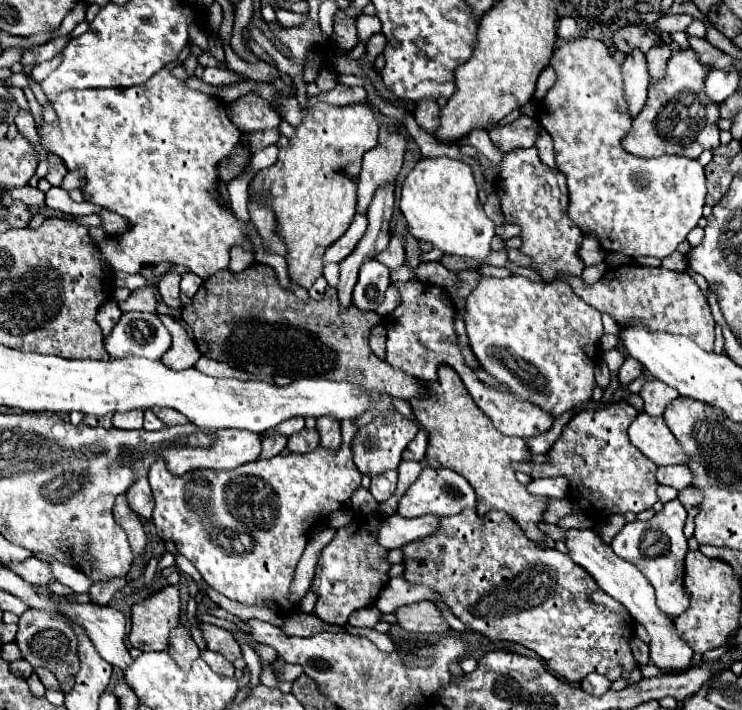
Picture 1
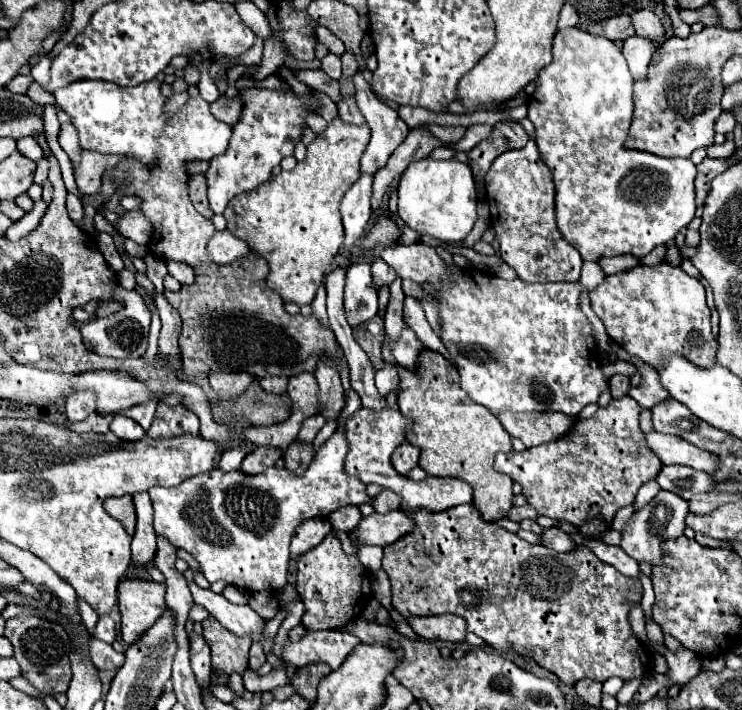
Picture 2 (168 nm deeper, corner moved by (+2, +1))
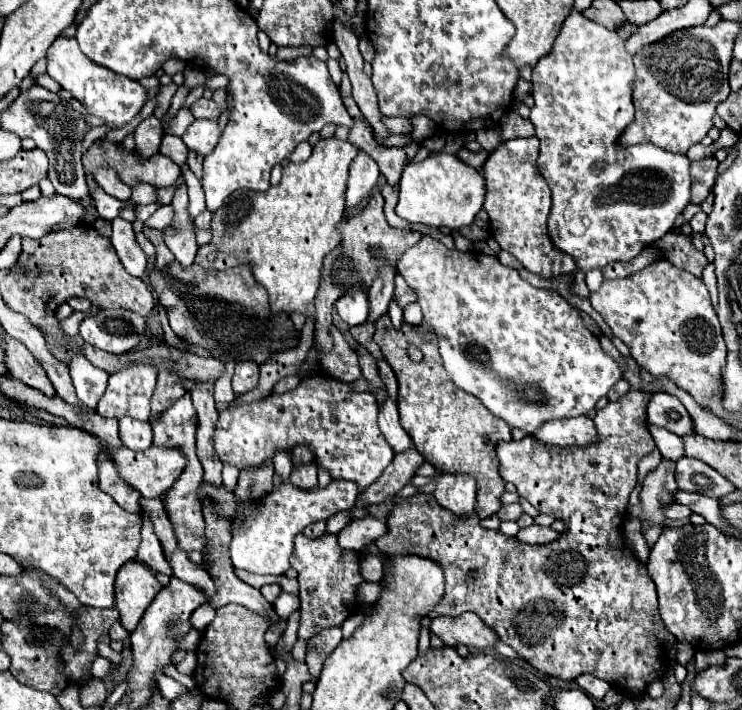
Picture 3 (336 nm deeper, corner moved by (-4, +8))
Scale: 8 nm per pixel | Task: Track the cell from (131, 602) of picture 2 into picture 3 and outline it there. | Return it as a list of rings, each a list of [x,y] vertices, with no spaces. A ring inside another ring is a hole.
[[[138,560],[126,562],[116,576],[114,608],[120,612],[120,624],[132,632],[144,610],[160,592],[160,582],[154,572]]]

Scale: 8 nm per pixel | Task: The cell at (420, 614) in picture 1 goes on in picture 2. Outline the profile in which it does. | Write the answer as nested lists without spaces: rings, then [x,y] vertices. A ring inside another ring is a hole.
[[[426,615],[406,619],[416,635],[424,639],[442,639],[442,641],[464,641],[466,621],[458,615]]]

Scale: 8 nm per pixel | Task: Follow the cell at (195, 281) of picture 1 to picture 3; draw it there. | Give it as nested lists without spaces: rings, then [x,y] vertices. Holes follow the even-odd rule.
[[[186,184],[176,190],[170,206],[174,208],[174,222],[162,230],[164,244],[170,248],[170,252],[176,256],[176,260],[182,266],[190,266],[190,264],[194,264],[198,244],[196,244],[192,216],[188,214]]]

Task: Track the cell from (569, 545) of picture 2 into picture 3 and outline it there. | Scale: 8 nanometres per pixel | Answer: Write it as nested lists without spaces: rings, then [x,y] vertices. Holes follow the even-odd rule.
[[[532,524],[530,528],[524,528],[516,534],[516,540],[522,544],[546,544],[556,538],[558,538],[558,532],[554,532],[552,528],[536,526],[536,524]]]

